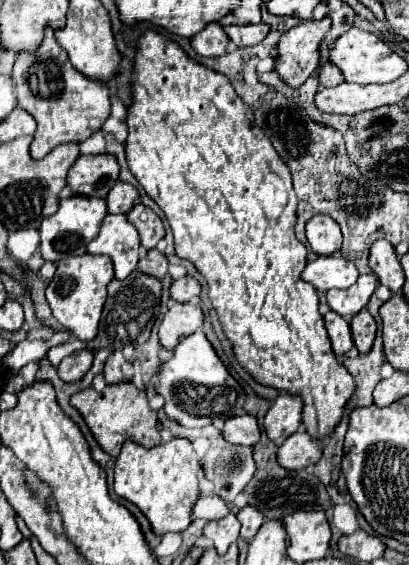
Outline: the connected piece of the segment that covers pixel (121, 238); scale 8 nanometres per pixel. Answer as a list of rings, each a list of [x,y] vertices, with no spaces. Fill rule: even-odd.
[[[107,215],[99,235],[87,245],[91,255],[107,255],[113,261],[115,279],[125,279],[139,261],[139,235],[125,215]]]

